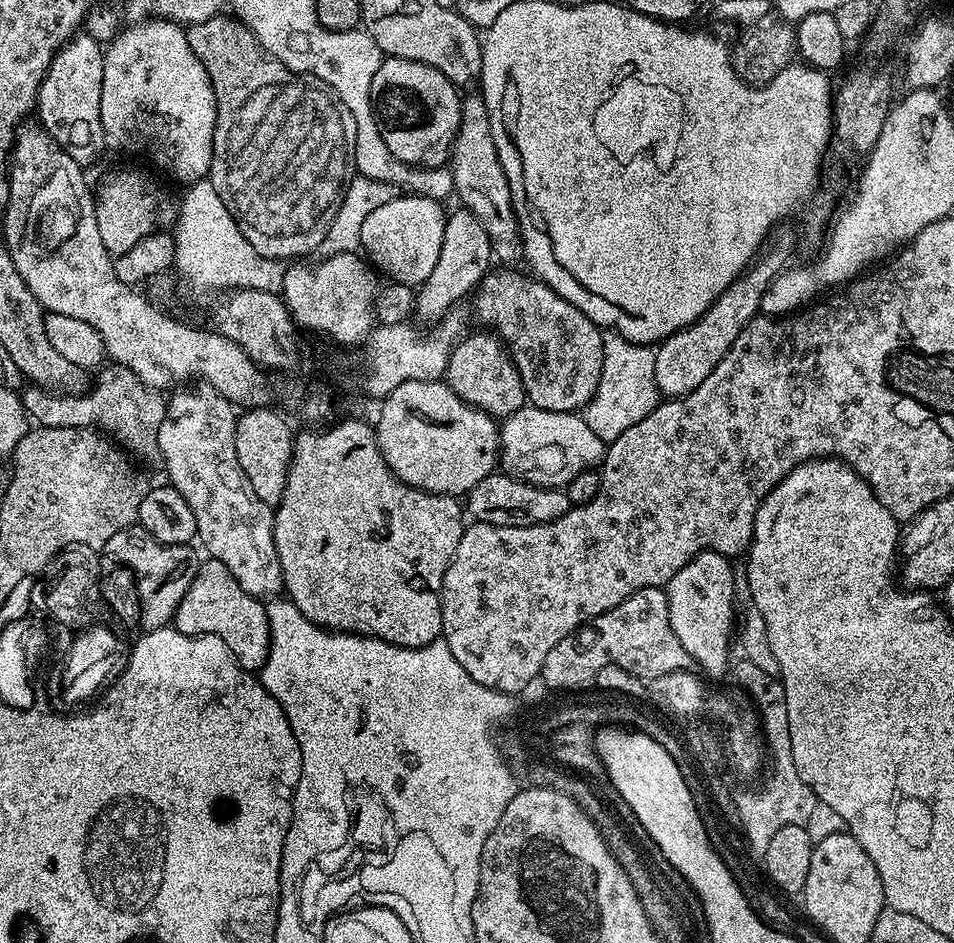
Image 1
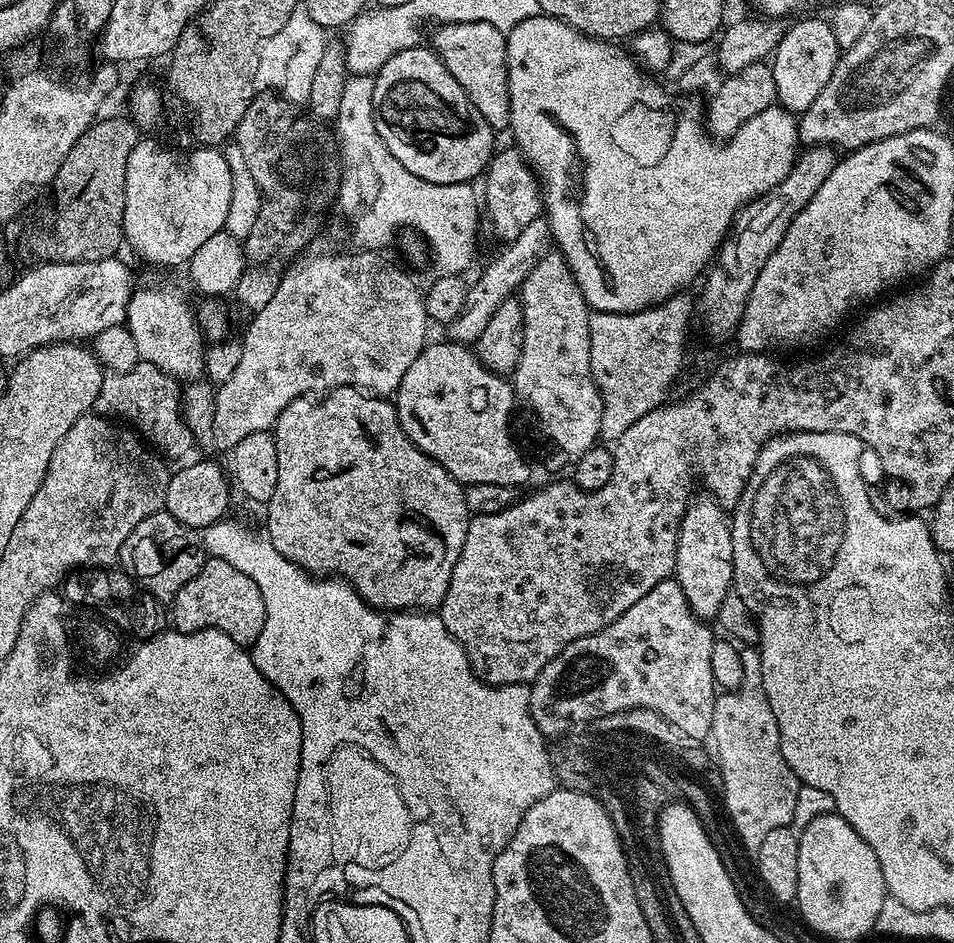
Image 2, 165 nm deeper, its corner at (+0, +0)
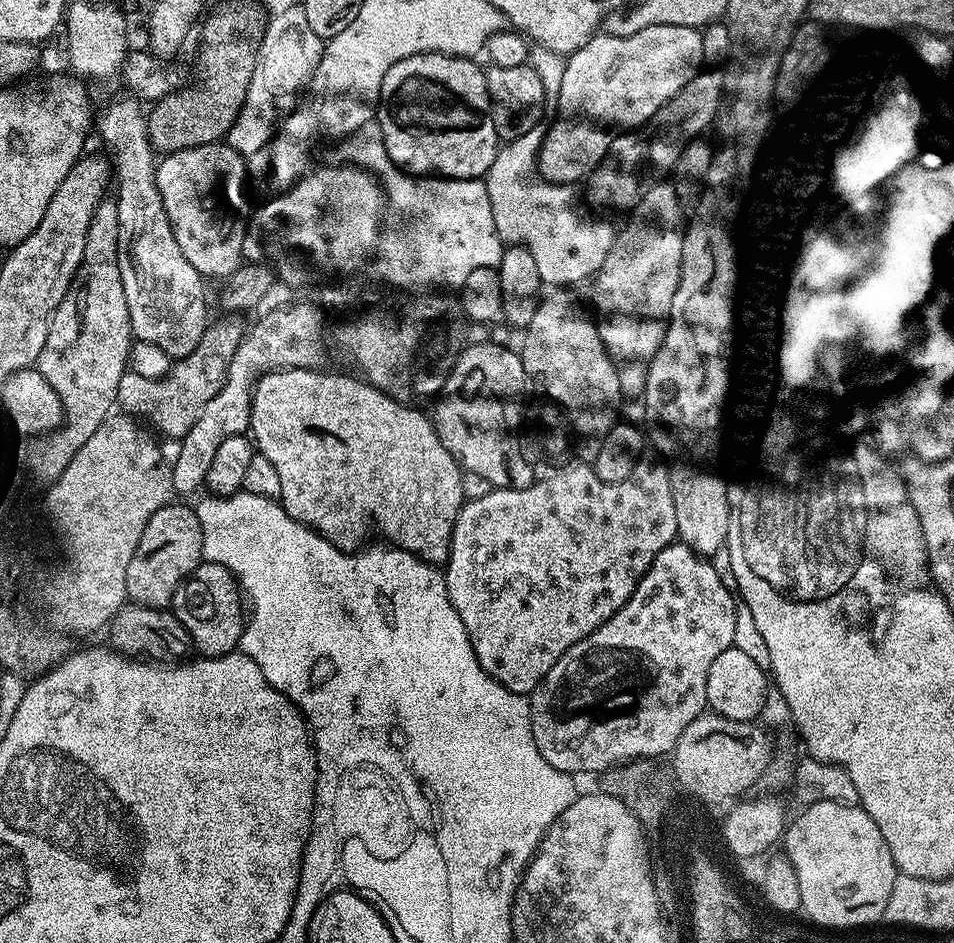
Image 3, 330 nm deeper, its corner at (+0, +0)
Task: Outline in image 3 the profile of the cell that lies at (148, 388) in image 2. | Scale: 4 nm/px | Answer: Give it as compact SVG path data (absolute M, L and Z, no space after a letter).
M228 314L223 318L225 320L220 320L217 324L209 323L198 346L194 346L188 356L179 357L162 378L142 378L142 374L126 370L122 374L122 382L118 382L116 404L119 411L145 425L153 424L164 436L183 438L190 426L194 426L198 414L202 414L206 402L210 402L210 398L222 390L230 362L244 339L246 324L240 321L243 319L236 314Z

